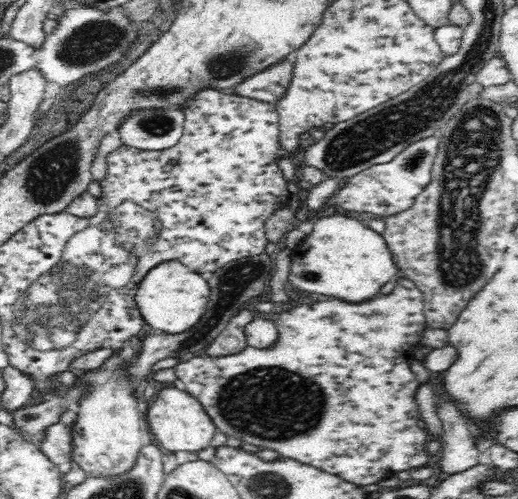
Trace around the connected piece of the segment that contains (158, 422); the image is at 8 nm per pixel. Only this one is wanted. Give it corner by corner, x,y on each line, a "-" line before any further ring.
174,387
161,389
147,414
151,432
155,435
155,442
163,451
199,452
210,446
213,435
217,432
213,419
207,414
198,398

